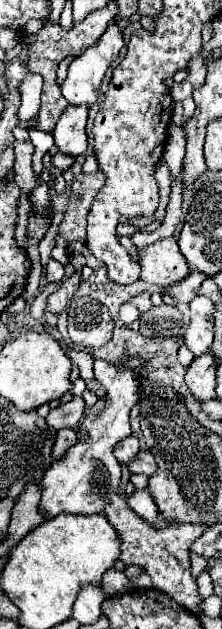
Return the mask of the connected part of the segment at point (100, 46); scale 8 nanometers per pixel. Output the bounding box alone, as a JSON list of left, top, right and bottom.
[61,23,123,105]

